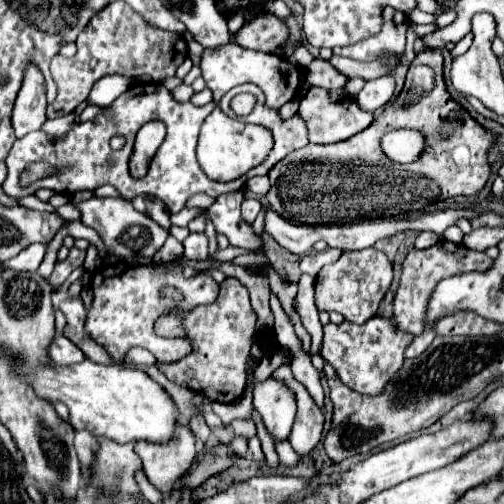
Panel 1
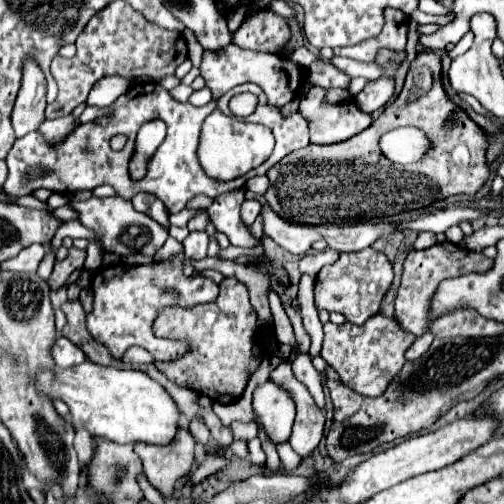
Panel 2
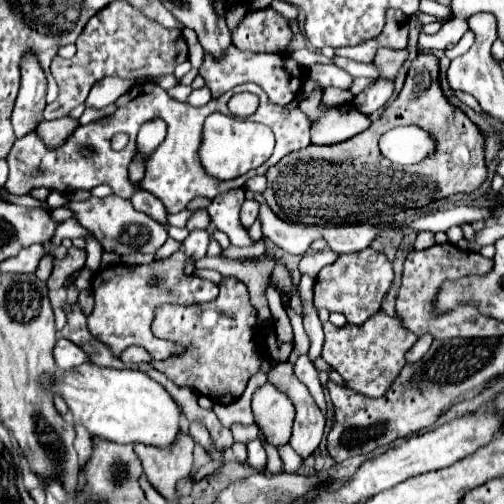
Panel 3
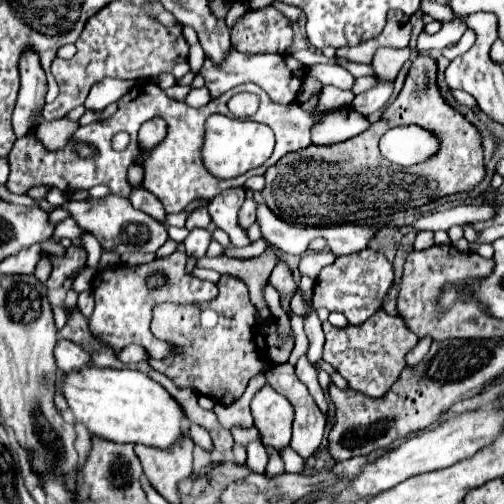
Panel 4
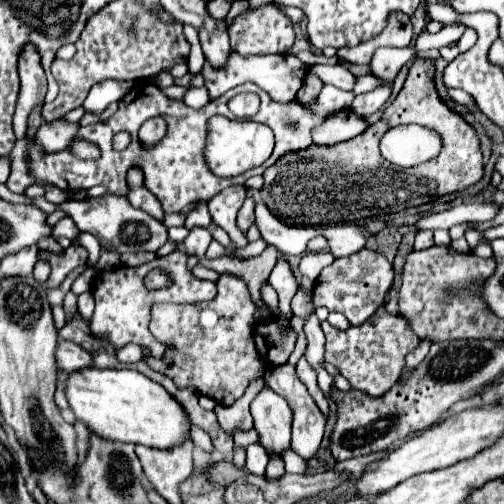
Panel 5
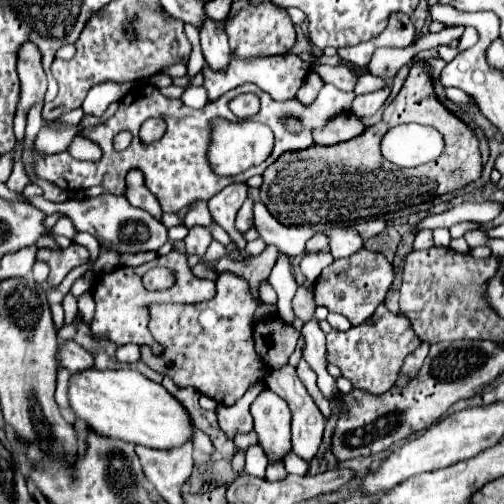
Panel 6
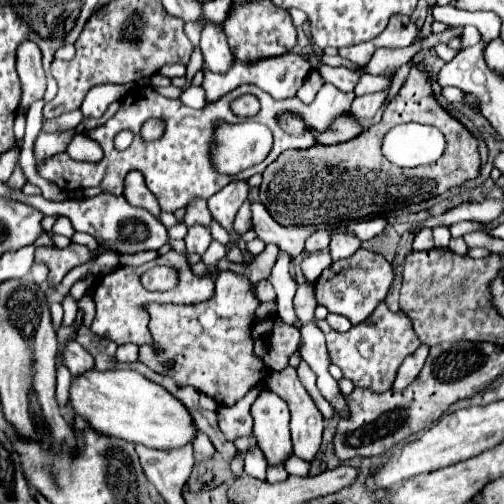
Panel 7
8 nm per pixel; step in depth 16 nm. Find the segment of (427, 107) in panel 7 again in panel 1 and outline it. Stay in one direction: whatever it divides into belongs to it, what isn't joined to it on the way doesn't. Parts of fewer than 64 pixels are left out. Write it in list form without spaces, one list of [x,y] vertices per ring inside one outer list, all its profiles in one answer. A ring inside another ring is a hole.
[[[424,48],[410,64],[406,84],[400,96],[382,110],[382,114],[370,124],[370,128],[344,142],[328,146],[308,144],[306,148],[288,154],[282,162],[270,168],[268,178],[272,186],[266,194],[266,200],[270,208],[278,212],[284,220],[298,224],[356,224],[360,220],[390,218],[408,210],[422,210],[434,204],[436,200],[446,200],[460,194],[464,196],[478,194],[486,184],[486,180],[490,178],[490,164],[486,158],[490,144],[492,144],[492,134],[486,132],[478,122],[474,122],[466,110],[462,112],[462,106],[450,100],[442,78],[442,54]],[[402,126],[420,128],[424,136],[432,140],[432,152],[428,152],[424,160],[406,166],[392,164],[392,160],[388,160],[384,152],[380,152],[380,136],[384,136],[384,132],[390,132],[392,128],[402,128]]]

